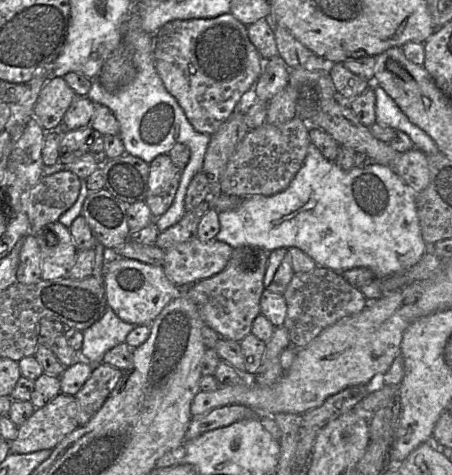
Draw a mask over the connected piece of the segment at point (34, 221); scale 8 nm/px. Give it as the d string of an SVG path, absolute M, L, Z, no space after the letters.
M69 170L42 176L40 181L21 196L30 233L39 233L46 225L59 218L76 202L81 189L81 179Z

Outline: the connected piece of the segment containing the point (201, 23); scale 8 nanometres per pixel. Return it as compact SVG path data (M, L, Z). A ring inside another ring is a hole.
M232 13L214 18L173 20L155 33L155 67L167 91L174 96L195 130L213 135L232 115L243 94L254 90L264 60L248 36L247 25Z

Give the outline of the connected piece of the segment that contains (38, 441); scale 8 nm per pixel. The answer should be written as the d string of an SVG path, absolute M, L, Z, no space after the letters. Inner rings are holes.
M58 394L18 427L18 435L10 442L10 453L27 454L53 450L78 423L78 402L75 396Z

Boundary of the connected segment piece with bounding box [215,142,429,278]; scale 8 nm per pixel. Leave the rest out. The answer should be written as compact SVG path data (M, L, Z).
M310 142L307 156L302 167L284 191L271 196L252 195L240 197L242 198L241 202L236 208L219 212L218 219L220 223L220 231L215 239L227 243L233 249L243 246L253 246L271 252L278 248L289 249L291 247L296 247L310 256L319 267L329 268L339 273L353 268L365 267L369 268L376 278L385 278L416 264L422 255L429 249L429 246L424 242L421 234L416 207L416 195L417 193L395 173L391 166L373 163L365 168L354 166L352 169L344 171L337 166L335 161L327 160L318 148Z

